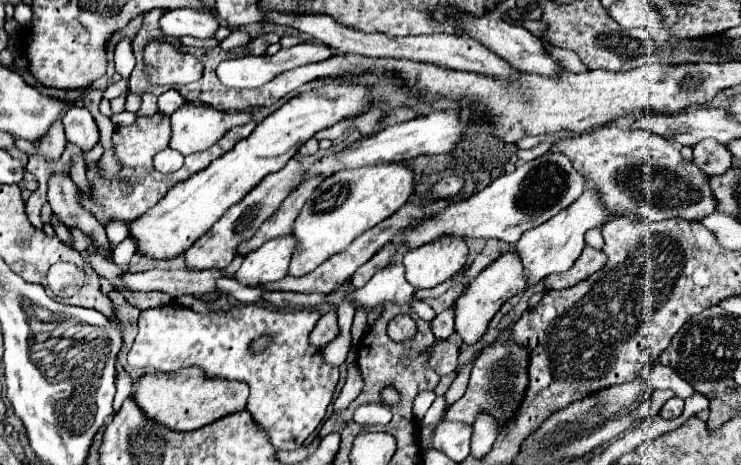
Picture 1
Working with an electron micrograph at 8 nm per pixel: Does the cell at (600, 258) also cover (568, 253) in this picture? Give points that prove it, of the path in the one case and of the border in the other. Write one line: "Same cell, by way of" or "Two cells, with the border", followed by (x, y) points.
Two cells, with the border (543, 281), (543, 278), (546, 278), (549, 274), (563, 273), (570, 270), (575, 260), (579, 259), (586, 245)

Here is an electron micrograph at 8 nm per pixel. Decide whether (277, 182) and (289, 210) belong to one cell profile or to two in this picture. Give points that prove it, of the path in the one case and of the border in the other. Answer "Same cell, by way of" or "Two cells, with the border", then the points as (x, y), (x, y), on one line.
Two cells, with the border (236, 253), (237, 246), (250, 240), (255, 235), (255, 232), (281, 207), (283, 200), (300, 185), (300, 181), (304, 177)

